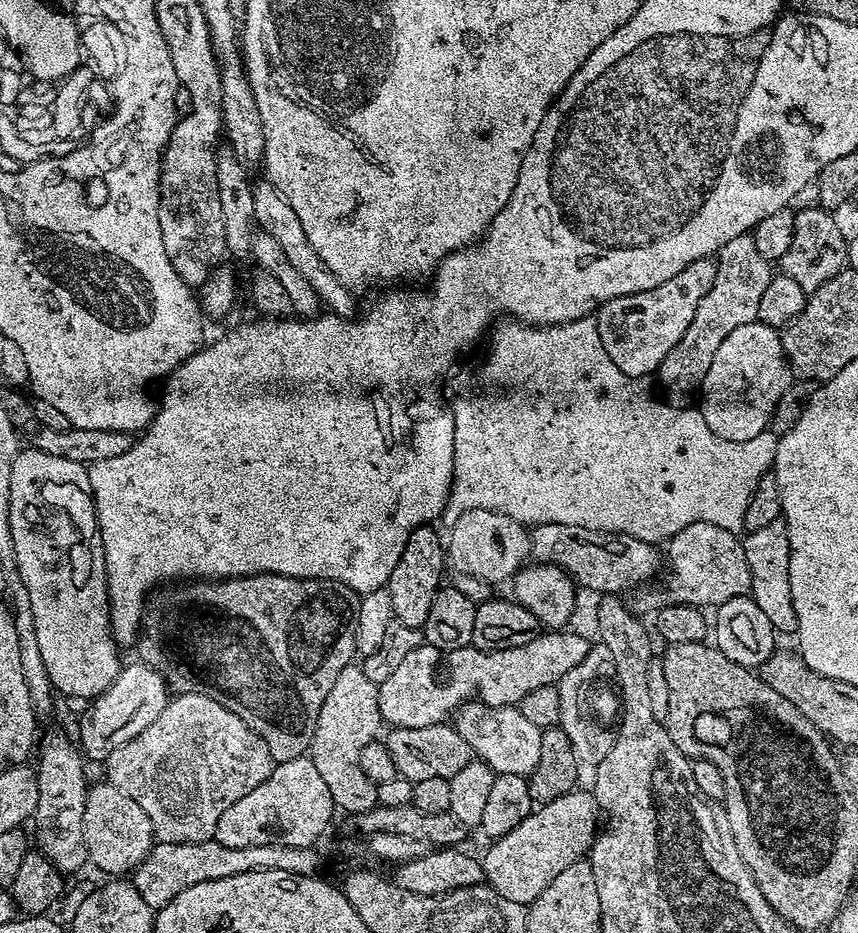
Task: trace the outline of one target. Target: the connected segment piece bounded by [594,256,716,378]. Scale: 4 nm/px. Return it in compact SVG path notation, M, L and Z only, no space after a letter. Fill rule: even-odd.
M703 256L686 270L674 274L670 282L662 282L662 286L654 286L654 290L642 290L638 294L630 294L622 298L614 298L603 304L594 319L598 326L598 335L602 337L602 346L606 346L606 354L614 361L614 366L622 370L622 374L637 378L648 378L655 373L660 364L678 346L682 334L686 334L690 322L694 322L694 313L698 310L698 302L710 294L710 286L714 286L716 262L712 256Z

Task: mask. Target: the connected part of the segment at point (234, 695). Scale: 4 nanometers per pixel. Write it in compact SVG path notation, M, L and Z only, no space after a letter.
M263 572L253 576L200 578L195 582L176 582L165 587L160 594L160 612L156 608L149 607L142 621L142 631L138 636L140 652L144 655L141 657L153 666L159 665L169 685L184 684L188 679L192 679L197 689L209 694L224 692L220 694L225 706L234 714L238 714L238 718L242 718L242 722L246 722L246 726L250 726L250 730L254 730L254 734L258 734L262 742L266 742L273 761L279 762L305 755L311 749L314 726L318 726L318 713L322 711L322 702L326 702L326 694L330 694L338 674L342 674L342 670L353 663L352 656L357 655L356 615L360 609L360 596L357 592L345 584L336 584L332 580L307 580Z

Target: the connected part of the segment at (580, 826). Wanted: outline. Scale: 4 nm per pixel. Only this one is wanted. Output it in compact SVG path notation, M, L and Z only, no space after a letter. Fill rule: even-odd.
M573 790L565 794L562 798L554 798L554 802L541 804L530 815L523 820L510 834L495 837L488 848L488 853L482 856L484 867L484 880L489 888L493 888L502 898L510 898L510 902L530 906L570 866L575 860L581 859L591 849L592 842L596 838L598 831L598 809L596 797L591 791L580 792Z

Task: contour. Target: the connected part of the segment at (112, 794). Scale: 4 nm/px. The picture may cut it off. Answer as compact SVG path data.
M107 782L93 783L89 787L86 798L86 850L91 867L109 872L107 875L112 878L131 874L148 857L153 843L150 818L146 818L146 810L142 810L130 794L122 794L122 790Z

